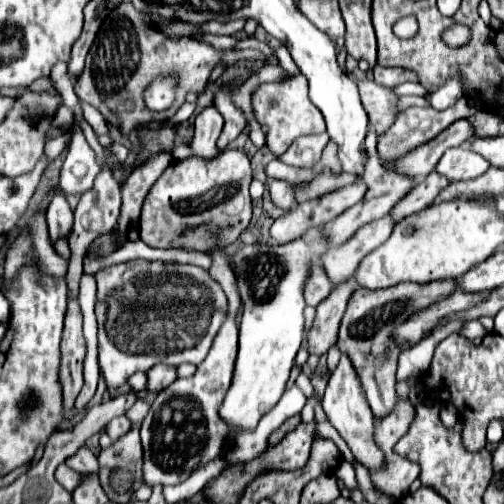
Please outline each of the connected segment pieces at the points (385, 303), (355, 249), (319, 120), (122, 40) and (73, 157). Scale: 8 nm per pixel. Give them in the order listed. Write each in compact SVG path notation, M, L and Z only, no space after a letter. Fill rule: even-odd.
M436 280L430 284L402 282L384 290L356 288L354 294L350 296L350 302L340 322L338 348L342 354L350 358L362 382L362 388L368 396L368 404L374 418L382 418L382 414L390 414L390 410L394 410L394 402L398 402L398 396L394 390L398 348L390 344L392 330L400 326L404 320L408 320L420 308L428 308L430 304L434 304L440 298L446 298L454 290L456 290L454 280ZM386 352L388 352L388 358L386 358Z
M384 216L376 222L362 226L346 244L330 248L326 254L322 254L322 264L330 282L334 282L336 286L338 282L350 280L362 258L390 238L392 228L394 224L388 216Z
M302 74L290 76L280 82L266 82L260 84L254 94L252 94L252 110L254 118L260 126L266 126L266 146L274 156L280 156L288 150L288 146L298 138L298 136L308 136L308 134L318 134L326 130L322 112L310 102L308 98L308 86L306 78Z
M122 2L102 22L102 28L86 56L84 72L80 74L80 80L76 82L74 90L80 100L100 110L110 126L116 126L120 134L128 136L134 124L168 120L176 112L166 110L158 114L146 108L142 92L156 76L166 74L170 70L178 70L178 74L182 74L174 102L180 108L186 102L188 92L200 92L206 88L210 74L218 64L232 66L240 58L240 50L214 50L206 46L206 42L196 42L194 38L170 38L162 34L158 26L152 24L148 14L140 14L130 2Z
M74 126L72 144L68 148L68 154L62 166L58 188L64 194L84 194L86 190L92 188L98 172L100 172L100 166L96 164L94 150L88 146L82 128Z

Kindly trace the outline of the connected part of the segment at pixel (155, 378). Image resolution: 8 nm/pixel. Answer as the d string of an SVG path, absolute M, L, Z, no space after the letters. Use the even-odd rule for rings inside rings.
M158 364L150 372L146 372L146 376L148 376L146 390L162 392L166 386L170 386L170 382L176 380L176 368L174 366L166 366L166 364Z

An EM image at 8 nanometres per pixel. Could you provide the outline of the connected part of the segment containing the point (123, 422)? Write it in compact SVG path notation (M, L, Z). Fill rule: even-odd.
M118 416L118 418L114 418L108 426L106 426L106 434L116 442L122 434L126 434L128 430L132 428L132 422L126 418L126 416Z

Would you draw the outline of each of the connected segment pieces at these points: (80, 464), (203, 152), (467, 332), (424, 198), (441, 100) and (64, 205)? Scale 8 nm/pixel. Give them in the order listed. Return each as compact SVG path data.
M82 446L74 456L66 458L64 464L66 464L68 468L76 470L76 472L84 472L84 474L94 472L94 474L98 474L98 458L96 458L86 446Z
M202 110L196 116L196 126L194 126L194 138L186 146L176 146L172 156L174 160L184 160L198 156L202 160L214 160L218 158L220 150L216 146L218 136L222 132L222 116L218 110Z
M470 320L470 322L462 328L462 334L464 334L466 338L470 338L470 340L474 340L474 338L484 338L486 328L484 328L478 320Z
M430 172L424 180L420 180L416 186L410 188L410 194L406 194L406 198L402 198L394 210L390 210L390 218L396 222L400 222L402 218L420 212L422 208L426 208L442 188L446 188L446 184L450 184L446 178L442 178L442 174L438 172Z
M462 76L449 78L438 92L430 94L430 102L436 110L444 110L455 105L458 99L464 95L462 90Z
M58 192L54 194L54 198L46 210L46 222L48 222L48 232L50 232L52 242L70 234L72 210L70 210L70 204L66 202L66 198Z

